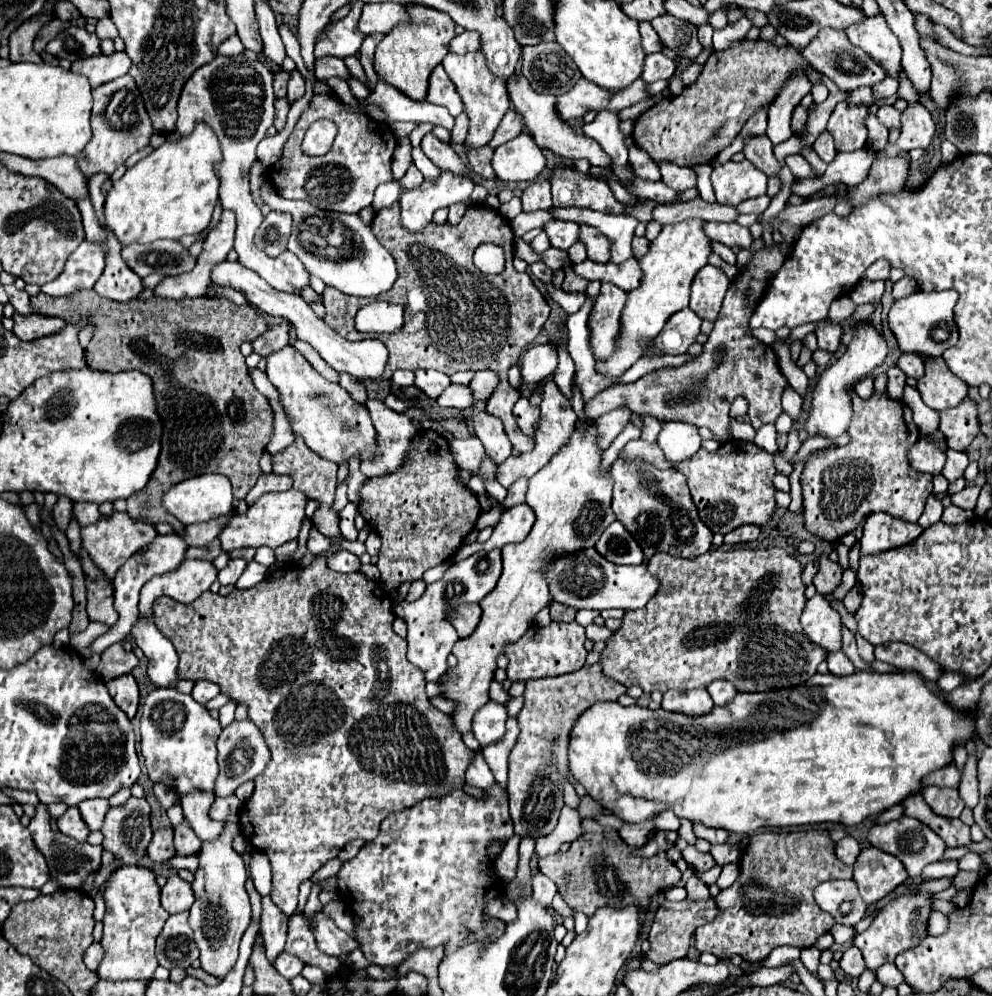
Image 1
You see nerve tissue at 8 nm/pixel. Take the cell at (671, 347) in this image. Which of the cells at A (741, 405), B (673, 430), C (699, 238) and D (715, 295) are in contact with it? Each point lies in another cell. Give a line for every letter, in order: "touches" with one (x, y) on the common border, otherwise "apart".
A: apart
B: apart
C: touches (667, 320)
D: touches (696, 313)

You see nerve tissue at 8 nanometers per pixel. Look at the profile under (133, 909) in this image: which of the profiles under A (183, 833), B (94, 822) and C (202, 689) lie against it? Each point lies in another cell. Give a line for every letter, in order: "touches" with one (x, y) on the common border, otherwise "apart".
A: apart
B: apart
C: apart

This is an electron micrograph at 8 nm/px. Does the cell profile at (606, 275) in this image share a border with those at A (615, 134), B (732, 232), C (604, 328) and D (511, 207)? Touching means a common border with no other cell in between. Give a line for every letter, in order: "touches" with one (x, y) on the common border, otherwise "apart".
A: apart
B: apart
C: touches (615, 285)
D: apart

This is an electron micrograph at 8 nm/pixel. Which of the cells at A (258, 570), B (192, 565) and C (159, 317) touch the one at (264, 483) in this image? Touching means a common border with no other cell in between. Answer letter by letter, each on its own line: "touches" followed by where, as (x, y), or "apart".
A: apart
B: apart
C: touches (253, 486)

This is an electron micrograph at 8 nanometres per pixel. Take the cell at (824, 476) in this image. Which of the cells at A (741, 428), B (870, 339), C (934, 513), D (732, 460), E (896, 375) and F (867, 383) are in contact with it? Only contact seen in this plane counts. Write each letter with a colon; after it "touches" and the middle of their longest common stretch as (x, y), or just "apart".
A: apart
B: touches (852, 412)
C: touches (924, 507)
D: apart
E: touches (892, 397)
F: touches (862, 397)

